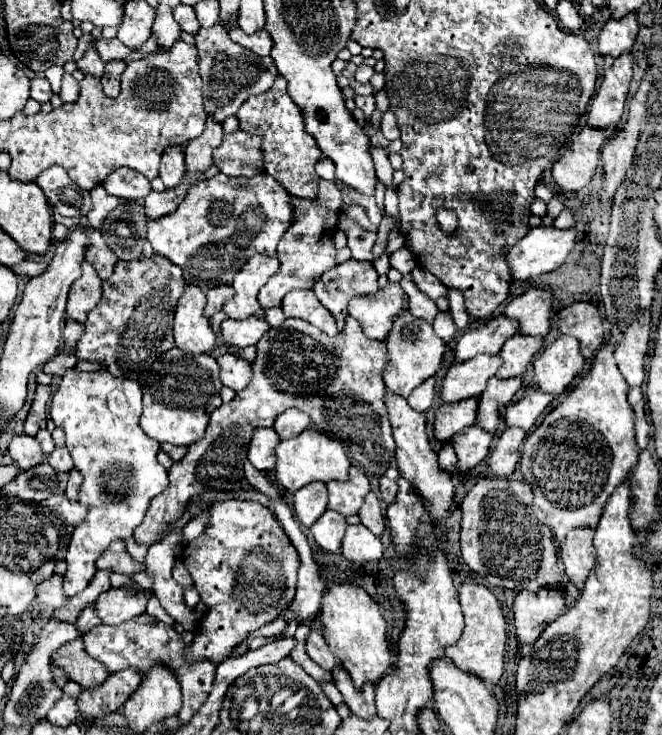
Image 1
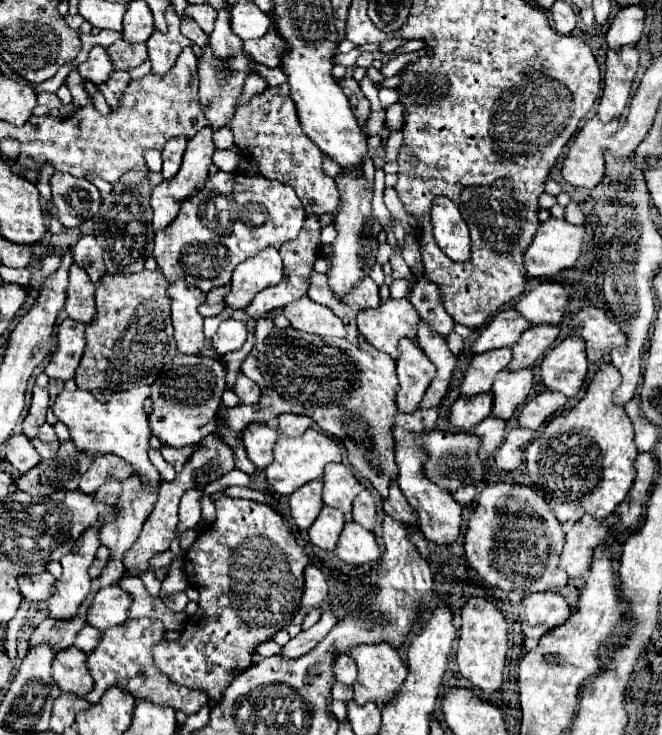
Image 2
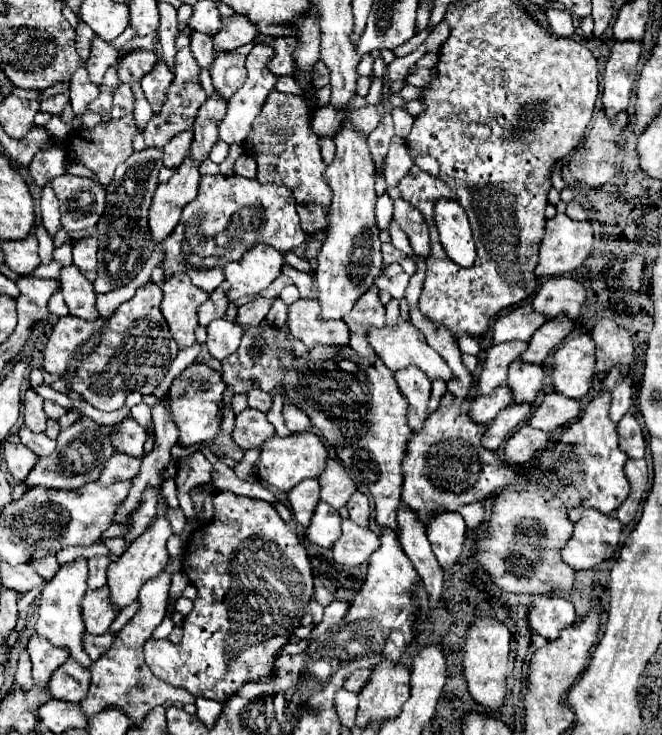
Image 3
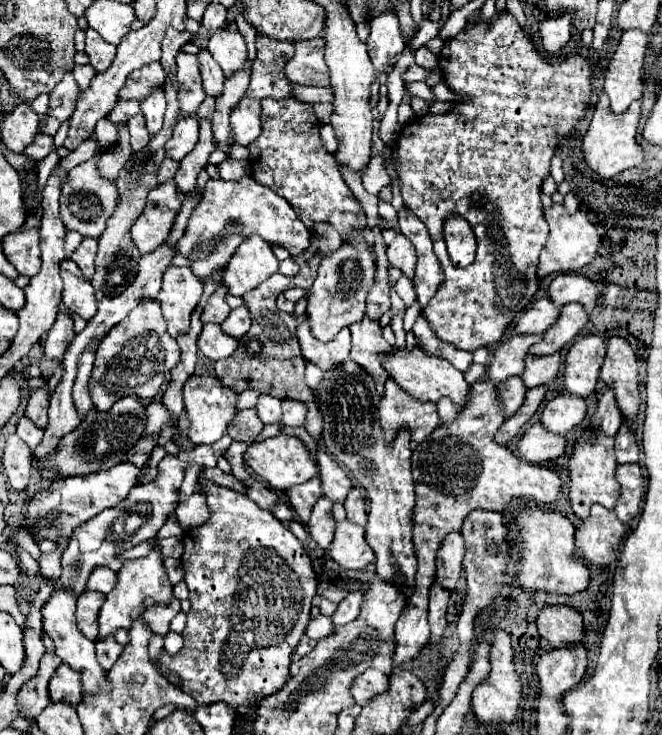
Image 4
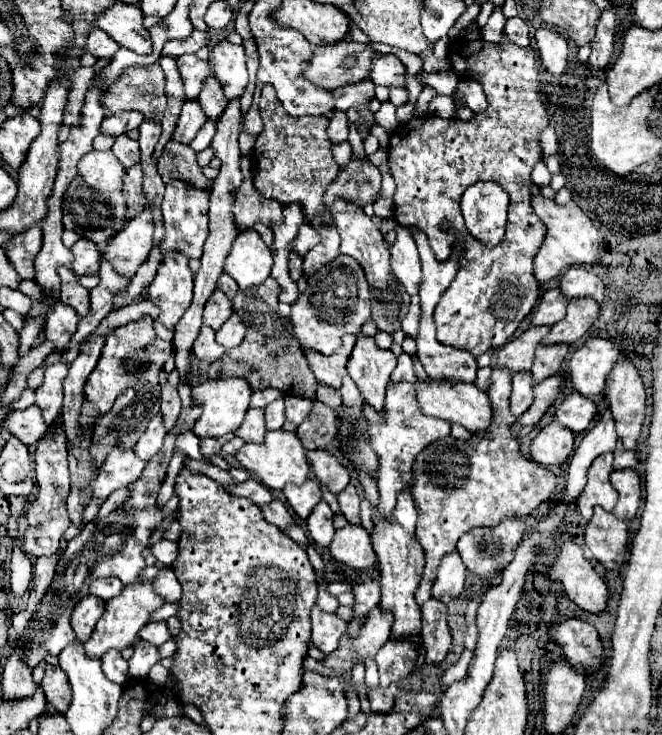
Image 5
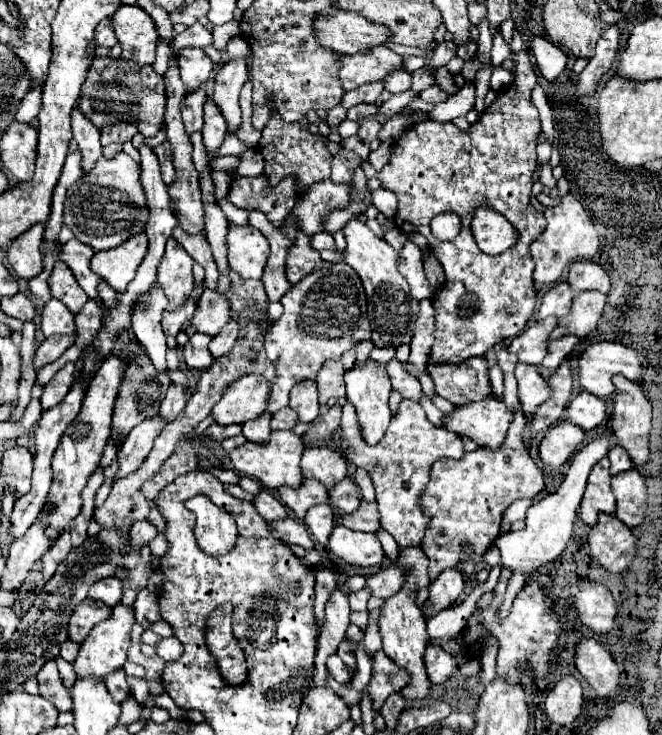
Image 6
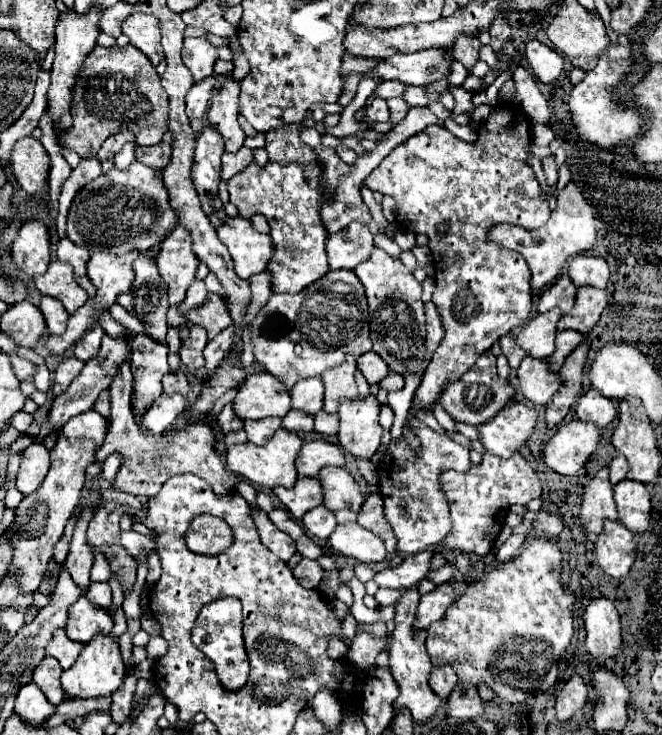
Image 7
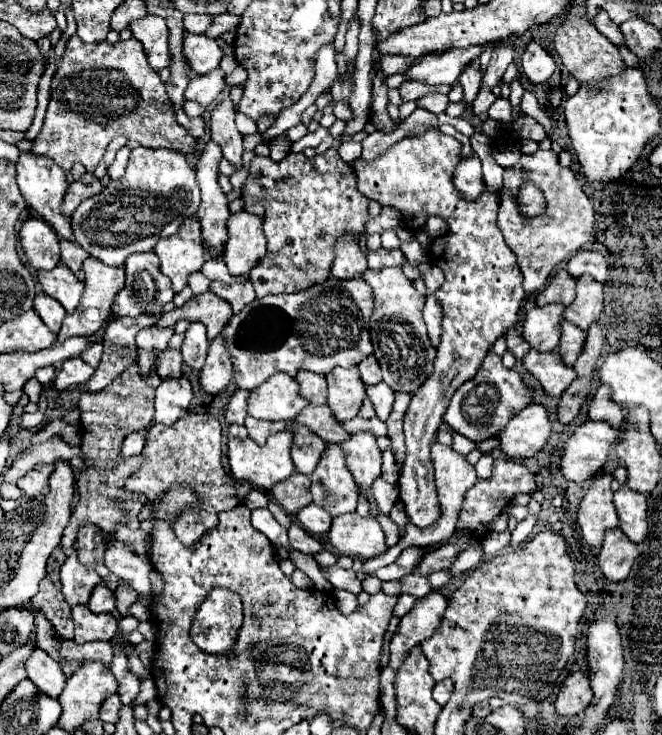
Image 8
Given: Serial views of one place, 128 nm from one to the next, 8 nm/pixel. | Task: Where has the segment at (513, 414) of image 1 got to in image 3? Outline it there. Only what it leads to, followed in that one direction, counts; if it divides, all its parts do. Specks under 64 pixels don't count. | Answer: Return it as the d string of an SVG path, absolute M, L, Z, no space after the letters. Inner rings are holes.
M550 392L542 398L540 406L532 410L528 424L544 432L554 432L562 426L572 424L578 416L580 416L578 400L570 400L560 392Z

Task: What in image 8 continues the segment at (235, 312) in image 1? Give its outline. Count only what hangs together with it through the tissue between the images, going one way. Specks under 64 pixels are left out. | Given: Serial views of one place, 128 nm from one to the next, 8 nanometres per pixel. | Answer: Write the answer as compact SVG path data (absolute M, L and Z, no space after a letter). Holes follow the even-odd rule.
M246 210L236 212L228 220L228 242L224 248L224 262L232 276L246 276L266 256L266 236L262 232L262 218Z

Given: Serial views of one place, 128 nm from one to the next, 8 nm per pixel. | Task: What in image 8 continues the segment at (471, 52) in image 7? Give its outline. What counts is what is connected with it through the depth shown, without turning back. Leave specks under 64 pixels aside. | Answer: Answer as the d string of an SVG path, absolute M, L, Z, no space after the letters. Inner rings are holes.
M474 60L458 78L458 82L462 84L464 90L464 100L472 102L480 90L480 80L482 80L482 72L480 72L480 62Z

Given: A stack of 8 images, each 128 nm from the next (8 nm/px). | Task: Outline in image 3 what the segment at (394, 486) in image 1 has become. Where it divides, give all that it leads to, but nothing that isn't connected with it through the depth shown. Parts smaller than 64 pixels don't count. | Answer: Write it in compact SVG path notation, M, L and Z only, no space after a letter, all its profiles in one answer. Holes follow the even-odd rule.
M404 504L398 510L398 528L400 528L400 544L404 548L404 554L412 560L418 576L422 578L422 584L430 600L430 610L434 610L442 600L444 572L438 566L438 560L430 548L430 542L426 538L426 528L416 520L416 514L408 510Z

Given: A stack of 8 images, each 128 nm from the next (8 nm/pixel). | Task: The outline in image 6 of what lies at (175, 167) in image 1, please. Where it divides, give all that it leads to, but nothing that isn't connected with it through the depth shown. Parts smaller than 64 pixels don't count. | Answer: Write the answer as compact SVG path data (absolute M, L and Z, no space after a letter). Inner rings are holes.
M204 88L188 92L186 98L182 100L182 120L184 120L184 126L186 126L188 134L202 130L204 102L206 102L206 90Z

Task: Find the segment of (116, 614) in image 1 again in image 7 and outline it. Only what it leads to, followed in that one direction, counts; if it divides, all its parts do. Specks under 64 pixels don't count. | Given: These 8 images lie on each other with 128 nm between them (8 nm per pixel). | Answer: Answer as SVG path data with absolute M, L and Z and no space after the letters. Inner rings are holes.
M80 596L68 610L66 634L70 640L86 644L98 634L108 634L112 630L112 616L108 610L98 610L90 606L86 596Z

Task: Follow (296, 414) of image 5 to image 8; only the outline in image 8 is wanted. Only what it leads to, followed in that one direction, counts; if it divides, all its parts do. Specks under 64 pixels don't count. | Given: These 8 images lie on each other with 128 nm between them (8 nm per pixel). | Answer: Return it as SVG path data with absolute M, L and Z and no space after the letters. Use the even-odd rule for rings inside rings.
M298 370L296 380L300 384L302 396L310 400L310 404L326 404L326 378L316 372Z

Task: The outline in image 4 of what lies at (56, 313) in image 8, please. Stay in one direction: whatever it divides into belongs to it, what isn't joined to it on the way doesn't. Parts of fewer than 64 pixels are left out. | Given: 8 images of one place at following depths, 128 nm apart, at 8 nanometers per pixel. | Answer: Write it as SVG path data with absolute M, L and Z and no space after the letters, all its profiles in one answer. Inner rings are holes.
M64 310L58 312L58 318L54 322L54 326L50 328L48 336L46 336L46 356L48 358L56 358L62 360L64 350L68 348L70 340L74 338L74 330L72 330L72 316Z

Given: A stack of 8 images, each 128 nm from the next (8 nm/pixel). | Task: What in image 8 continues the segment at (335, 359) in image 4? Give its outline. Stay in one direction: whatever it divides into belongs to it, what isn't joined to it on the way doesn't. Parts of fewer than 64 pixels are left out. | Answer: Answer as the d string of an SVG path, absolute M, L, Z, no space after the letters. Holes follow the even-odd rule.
M334 368L326 374L328 380L328 406L336 420L344 422L358 416L366 398L366 386L360 380L358 368Z

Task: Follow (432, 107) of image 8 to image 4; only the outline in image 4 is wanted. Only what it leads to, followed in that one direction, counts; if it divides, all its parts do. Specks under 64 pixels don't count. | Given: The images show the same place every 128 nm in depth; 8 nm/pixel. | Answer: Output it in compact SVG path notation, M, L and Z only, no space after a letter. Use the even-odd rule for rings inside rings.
M384 12L370 22L370 36L366 40L368 54L378 72L384 72L388 66L396 66L396 60L404 52L404 38L396 14Z

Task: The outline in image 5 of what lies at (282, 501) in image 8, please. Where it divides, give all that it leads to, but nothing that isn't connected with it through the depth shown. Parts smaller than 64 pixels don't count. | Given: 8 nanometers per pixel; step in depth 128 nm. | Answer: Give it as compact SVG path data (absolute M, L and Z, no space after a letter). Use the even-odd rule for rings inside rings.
M306 480L302 486L294 486L294 484L284 486L282 492L284 492L290 508L302 520L306 520L308 514L312 512L312 508L322 500L322 490L320 490L318 482L314 482L314 480Z

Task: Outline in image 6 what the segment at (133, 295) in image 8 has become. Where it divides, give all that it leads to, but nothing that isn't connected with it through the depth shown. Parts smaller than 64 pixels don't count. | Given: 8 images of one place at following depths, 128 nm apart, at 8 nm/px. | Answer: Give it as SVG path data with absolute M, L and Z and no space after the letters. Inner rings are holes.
M152 286L146 294L142 294L132 306L132 332L140 344L144 344L150 354L154 366L158 370L166 368L166 334L162 330L162 312L168 306L168 298L160 286Z

